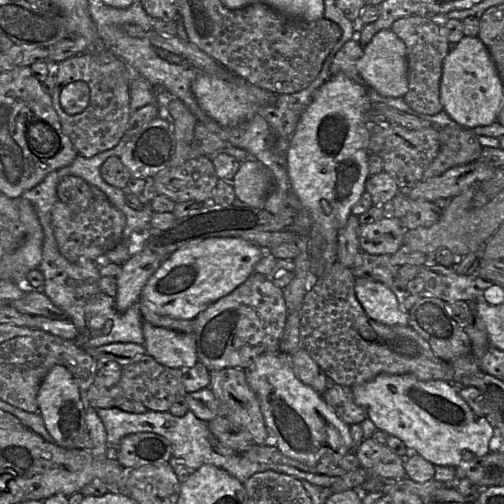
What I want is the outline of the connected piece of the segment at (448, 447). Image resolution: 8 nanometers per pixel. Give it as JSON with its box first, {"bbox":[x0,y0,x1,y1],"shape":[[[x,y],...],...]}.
{"bbox":[352,374,494,467],"shape":[[[379,374],[373,379],[352,387],[355,402],[363,407],[376,427],[401,439],[411,453],[417,453],[434,465],[457,467],[461,462],[489,452],[494,435],[486,419],[473,412],[458,394],[458,387],[443,380],[420,380],[413,374]]]}

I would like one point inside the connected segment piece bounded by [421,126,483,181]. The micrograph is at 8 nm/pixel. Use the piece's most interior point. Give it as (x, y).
(458, 146)

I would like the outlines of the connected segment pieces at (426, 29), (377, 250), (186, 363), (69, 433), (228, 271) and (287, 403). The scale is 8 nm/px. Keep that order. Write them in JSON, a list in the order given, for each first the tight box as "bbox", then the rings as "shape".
[{"bbox":[390,16,451,115],"shape":[[[408,16],[397,19],[390,28],[405,44],[407,54],[408,91],[404,102],[420,114],[435,115],[443,111],[440,102],[442,65],[451,45],[442,35],[440,25],[428,16]]]},{"bbox":[359,218,406,255],"shape":[[[385,218],[361,226],[359,243],[362,252],[371,255],[392,255],[403,245],[406,229],[396,218]]]},{"bbox":[143,321,197,369],"shape":[[[143,321],[144,348],[147,355],[169,368],[187,369],[197,362],[195,335],[173,332]]]},{"bbox":[37,365,85,449],"shape":[[[60,365],[53,366],[43,378],[37,394],[39,414],[55,443],[66,449],[83,449],[85,411],[79,388],[70,372]]]},{"bbox":[141,237,269,319],"shape":[[[214,237],[177,249],[162,260],[141,292],[141,301],[160,315],[175,319],[196,319],[209,305],[228,295],[253,274],[257,262],[269,250],[237,237]]]},{"bbox":[245,353,351,467],"shape":[[[264,353],[245,372],[270,432],[269,442],[284,455],[309,466],[334,467],[351,450],[350,425],[338,416],[321,394],[295,375],[287,356]]]}]

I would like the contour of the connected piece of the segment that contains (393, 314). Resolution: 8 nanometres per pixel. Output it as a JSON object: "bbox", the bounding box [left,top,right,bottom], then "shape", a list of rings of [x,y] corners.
{"bbox":[356,278,409,325],"shape":[[[356,278],[357,299],[368,317],[386,325],[408,325],[409,315],[400,306],[396,294],[381,282]]]}

